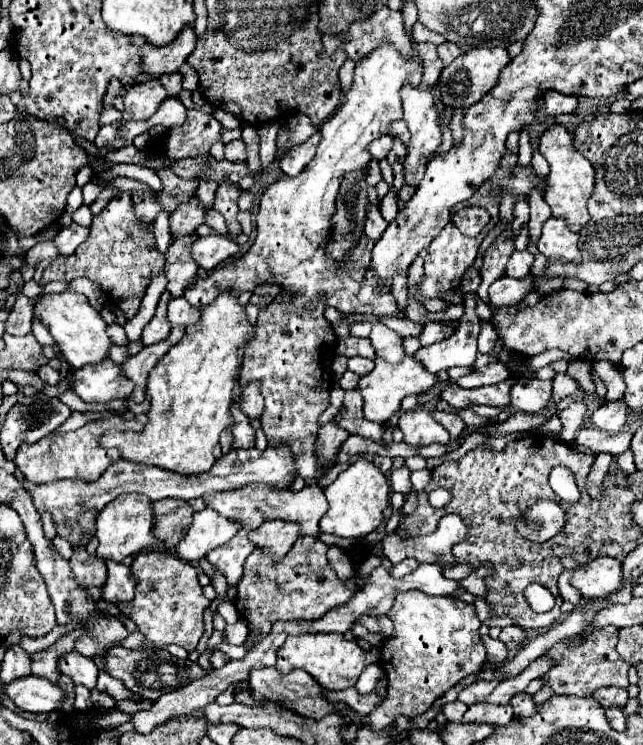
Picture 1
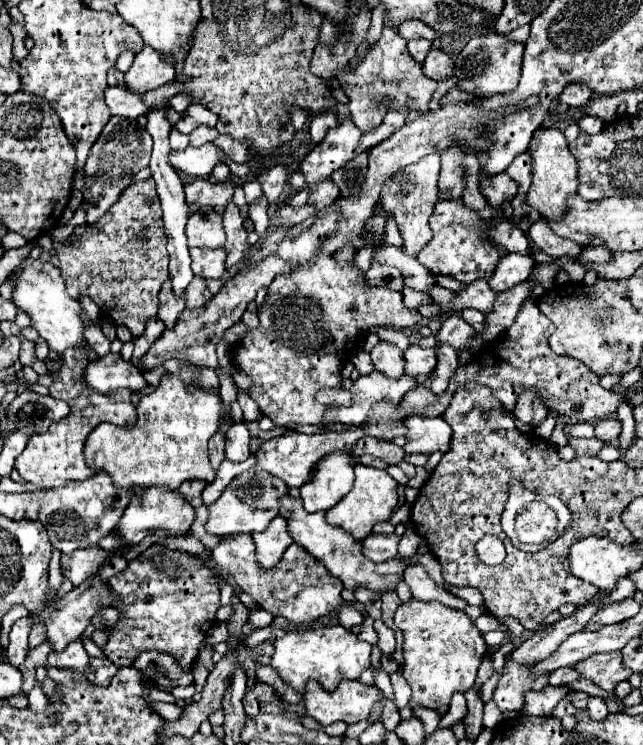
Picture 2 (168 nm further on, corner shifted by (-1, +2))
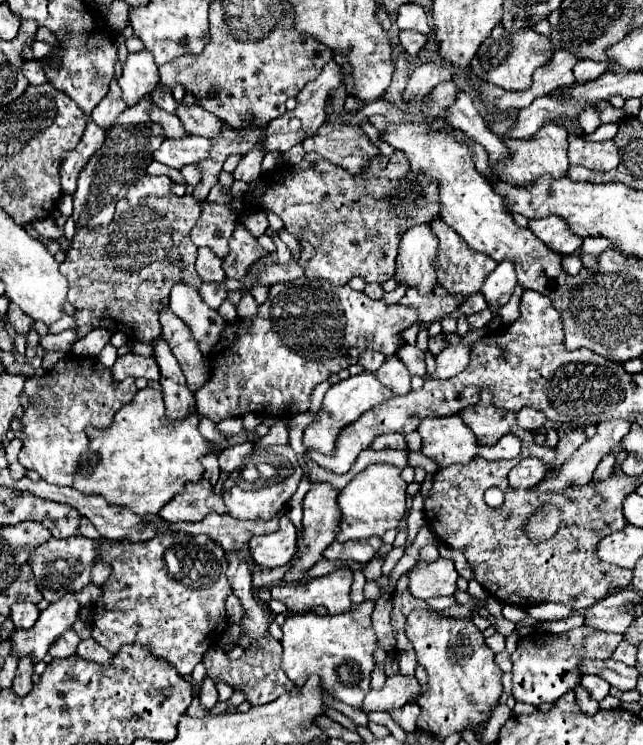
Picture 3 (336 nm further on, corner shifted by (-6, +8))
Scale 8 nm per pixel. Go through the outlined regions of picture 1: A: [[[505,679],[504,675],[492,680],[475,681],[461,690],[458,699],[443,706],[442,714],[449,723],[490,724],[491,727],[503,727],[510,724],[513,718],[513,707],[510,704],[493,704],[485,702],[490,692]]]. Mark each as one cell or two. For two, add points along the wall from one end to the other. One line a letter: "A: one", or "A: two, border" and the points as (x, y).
A: two, border (457, 699), (466, 703), (484, 701)

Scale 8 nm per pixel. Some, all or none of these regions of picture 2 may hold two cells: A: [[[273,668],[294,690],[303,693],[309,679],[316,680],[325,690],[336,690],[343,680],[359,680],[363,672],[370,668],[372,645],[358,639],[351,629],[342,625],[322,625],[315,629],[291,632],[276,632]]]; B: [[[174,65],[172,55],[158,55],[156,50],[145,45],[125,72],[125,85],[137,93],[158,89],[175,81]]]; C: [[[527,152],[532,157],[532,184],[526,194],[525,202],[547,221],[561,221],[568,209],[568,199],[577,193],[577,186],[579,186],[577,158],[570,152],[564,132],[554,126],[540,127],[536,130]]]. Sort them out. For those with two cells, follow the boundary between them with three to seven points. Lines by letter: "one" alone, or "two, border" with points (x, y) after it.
A: one
B: one
C: one

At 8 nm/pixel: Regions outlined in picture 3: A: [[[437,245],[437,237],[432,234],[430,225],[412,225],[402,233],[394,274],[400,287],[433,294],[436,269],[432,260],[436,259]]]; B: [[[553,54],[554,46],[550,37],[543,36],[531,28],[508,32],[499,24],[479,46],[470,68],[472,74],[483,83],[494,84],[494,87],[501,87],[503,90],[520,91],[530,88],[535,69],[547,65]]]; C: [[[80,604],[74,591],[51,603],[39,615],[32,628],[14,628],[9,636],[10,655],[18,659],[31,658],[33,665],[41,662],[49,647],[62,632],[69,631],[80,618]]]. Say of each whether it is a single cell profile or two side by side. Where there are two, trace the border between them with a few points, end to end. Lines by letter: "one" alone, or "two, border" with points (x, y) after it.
A: one
B: one
C: one

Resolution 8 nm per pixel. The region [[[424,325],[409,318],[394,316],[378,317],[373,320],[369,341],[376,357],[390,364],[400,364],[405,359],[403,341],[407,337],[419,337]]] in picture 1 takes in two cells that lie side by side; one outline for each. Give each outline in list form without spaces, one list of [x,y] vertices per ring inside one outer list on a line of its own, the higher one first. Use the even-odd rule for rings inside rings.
[[[386,316],[378,317],[376,320],[384,322],[387,327],[391,327],[394,332],[397,332],[404,339],[407,337],[419,337],[424,327],[422,323],[413,322],[406,317]]]
[[[373,320],[369,341],[379,359],[386,360],[390,364],[400,364],[405,359],[404,338],[391,327],[387,327],[384,322]]]

